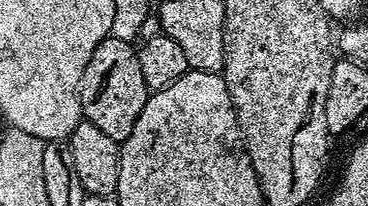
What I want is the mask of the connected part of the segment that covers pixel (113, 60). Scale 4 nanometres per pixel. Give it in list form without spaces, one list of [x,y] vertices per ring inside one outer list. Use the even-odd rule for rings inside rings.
[[[114,37],[104,39],[96,52],[92,52],[92,60],[88,60],[78,85],[83,119],[96,124],[100,132],[112,136],[112,140],[119,144],[126,141],[132,128],[136,128],[136,120],[140,112],[144,112],[144,104],[151,93],[144,84],[144,72],[140,72],[137,49],[131,43]]]

